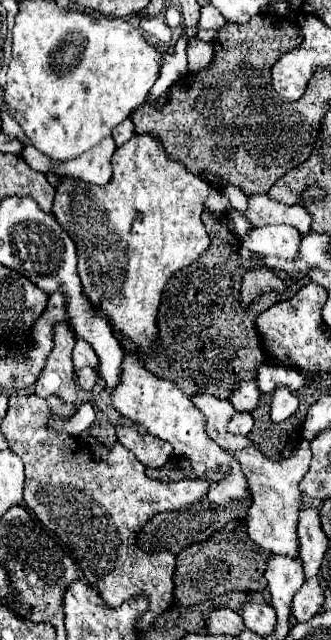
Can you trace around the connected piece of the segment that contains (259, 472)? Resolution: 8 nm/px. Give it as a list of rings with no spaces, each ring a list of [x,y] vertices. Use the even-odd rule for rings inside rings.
[[[301,440],[297,450],[281,462],[273,462],[265,458],[257,448],[245,448],[245,450],[233,450],[235,458],[241,462],[245,476],[249,478],[249,484],[253,488],[253,504],[247,510],[245,524],[249,538],[261,546],[265,552],[283,554],[289,558],[297,558],[297,524],[299,524],[299,482],[305,476],[309,462],[311,462],[311,450],[309,442]]]

